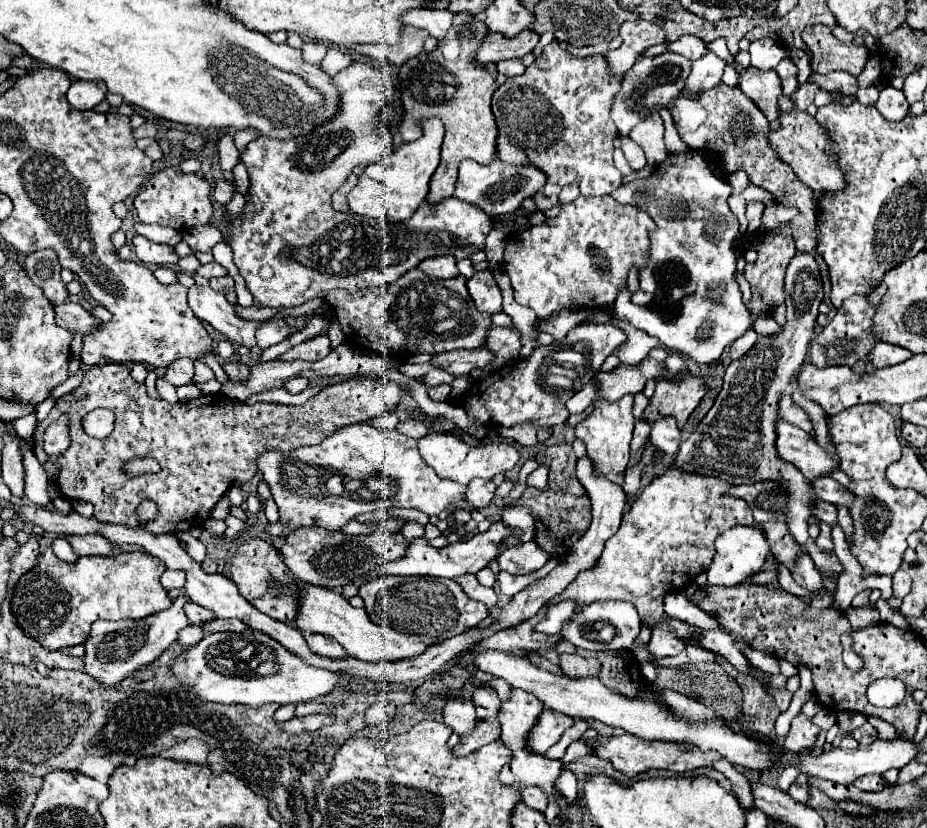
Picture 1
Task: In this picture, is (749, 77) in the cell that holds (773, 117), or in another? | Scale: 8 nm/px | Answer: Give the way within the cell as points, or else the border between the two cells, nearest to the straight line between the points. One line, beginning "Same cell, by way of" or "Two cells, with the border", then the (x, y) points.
Same cell, by way of (770, 97)

